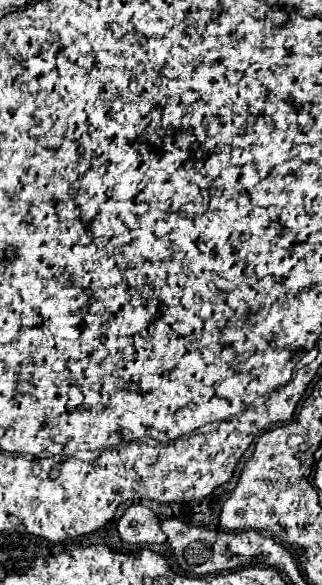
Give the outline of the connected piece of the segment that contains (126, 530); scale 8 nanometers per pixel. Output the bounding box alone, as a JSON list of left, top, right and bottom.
[117,505,167,543]

